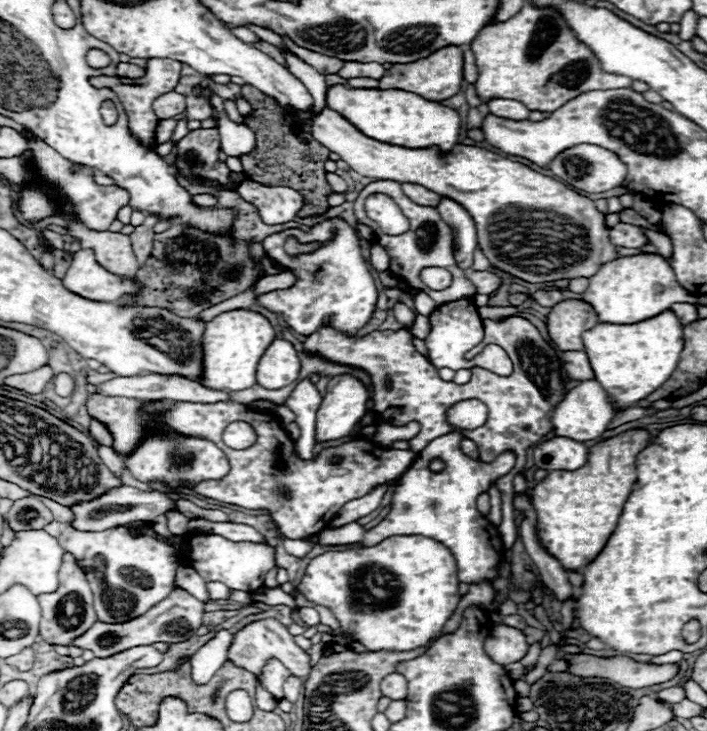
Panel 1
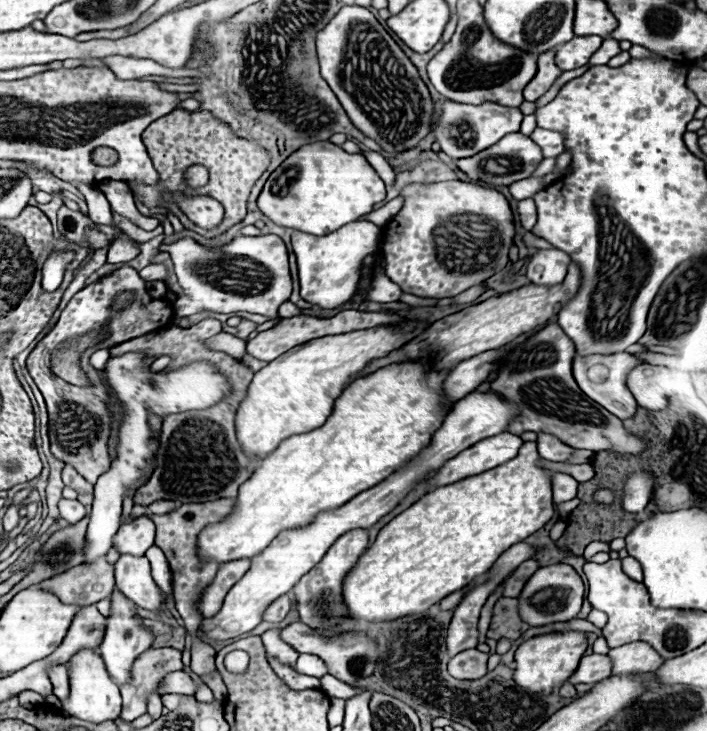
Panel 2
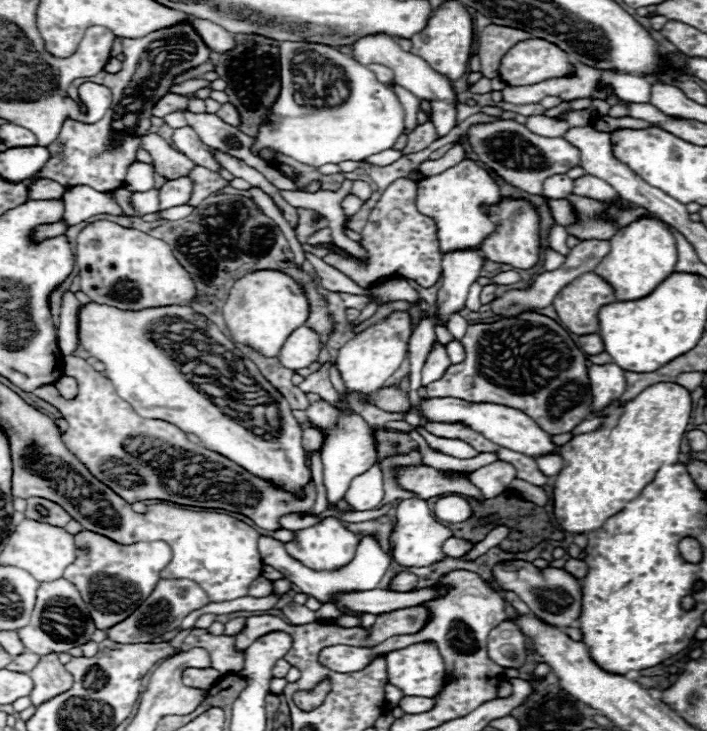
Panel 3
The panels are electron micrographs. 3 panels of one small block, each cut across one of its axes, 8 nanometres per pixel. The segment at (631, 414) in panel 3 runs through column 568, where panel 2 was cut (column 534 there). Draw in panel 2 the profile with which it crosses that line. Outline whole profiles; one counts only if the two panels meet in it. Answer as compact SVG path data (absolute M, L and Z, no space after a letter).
M524 442L516 460L492 468L492 472L482 472L480 476L468 476L456 484L436 488L392 518L344 580L344 602L350 616L354 620L378 622L424 612L454 590L468 586L478 574L488 572L512 544L522 542L550 522L554 516L552 474L540 462L542 458L536 452L536 442Z

